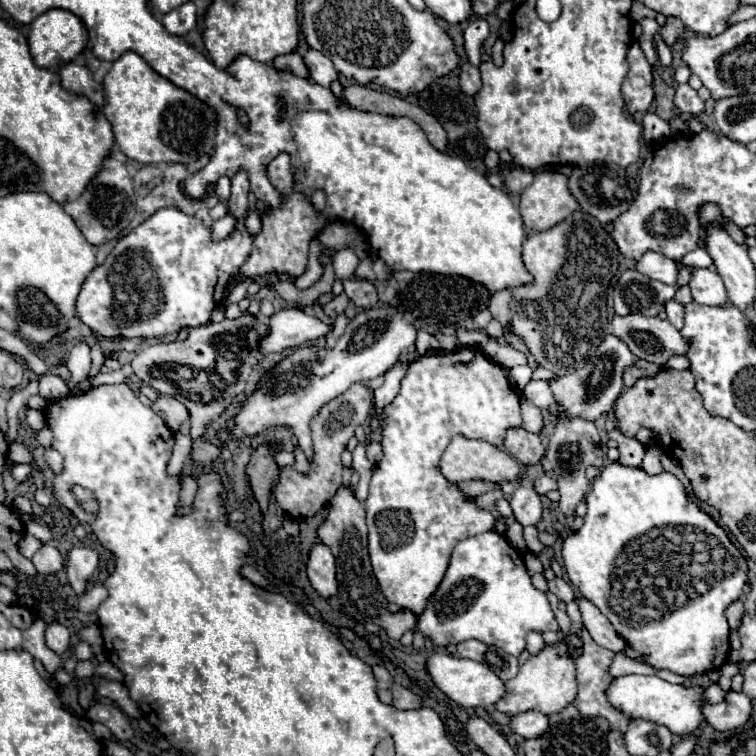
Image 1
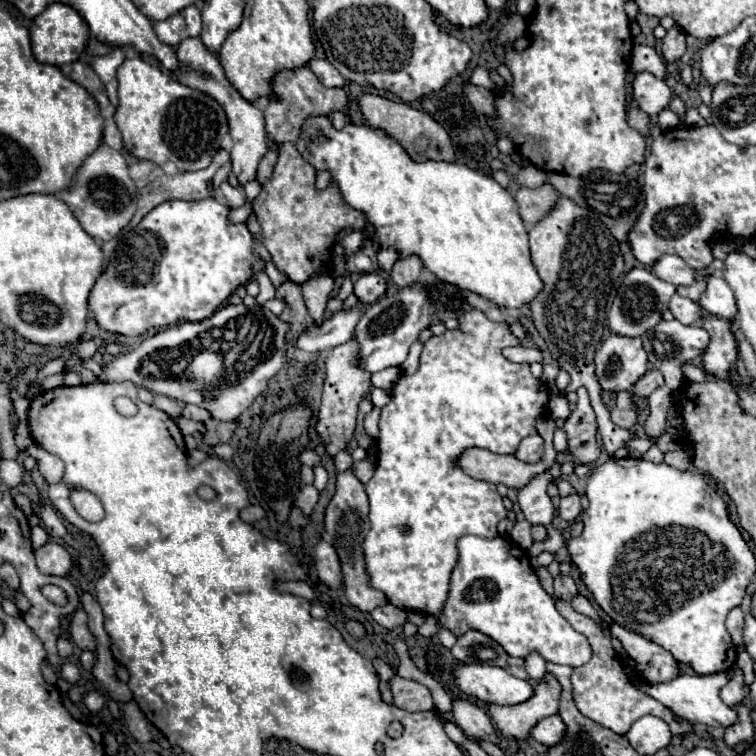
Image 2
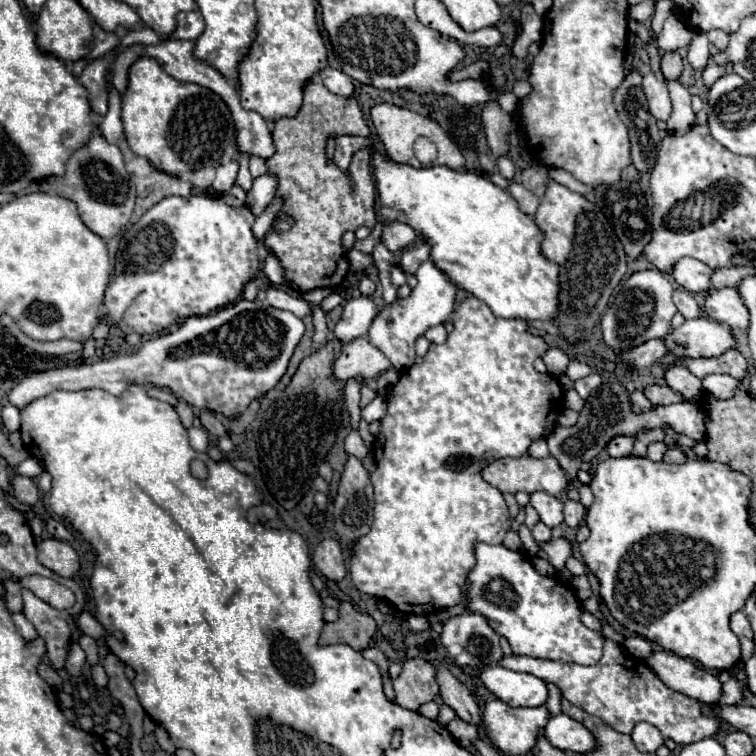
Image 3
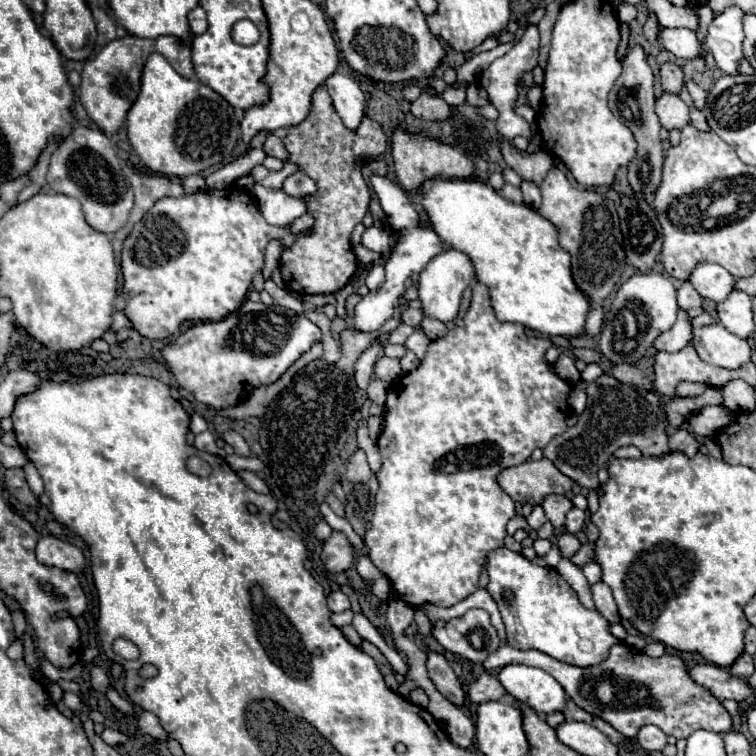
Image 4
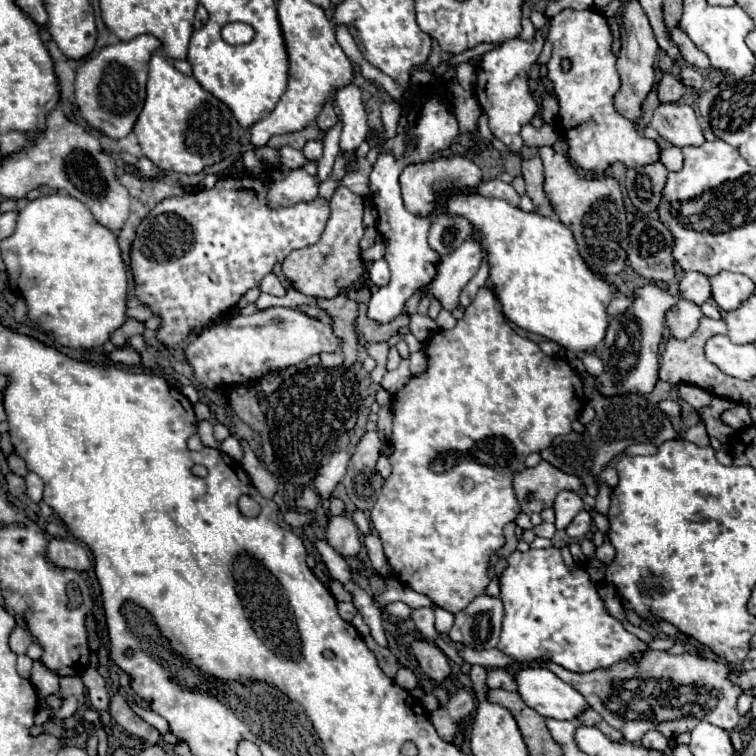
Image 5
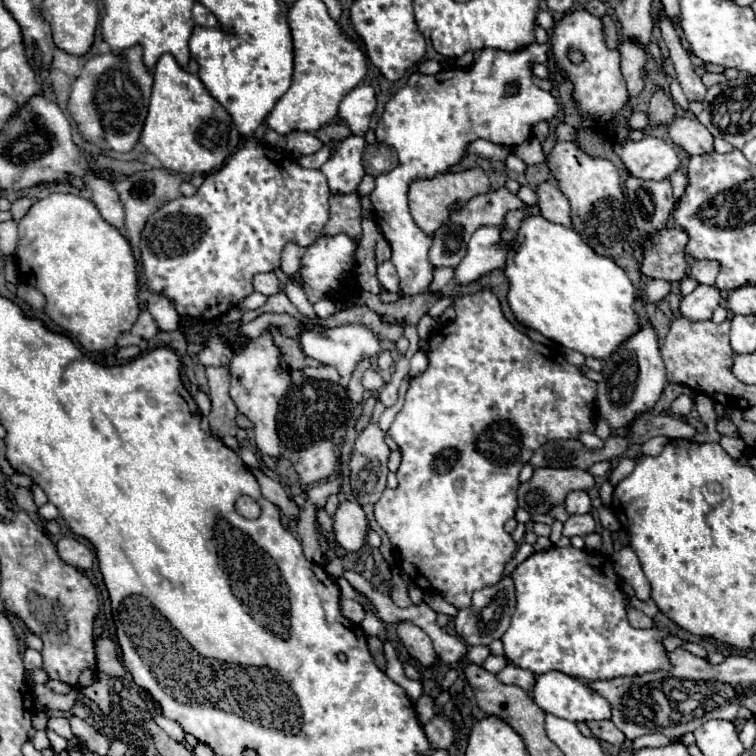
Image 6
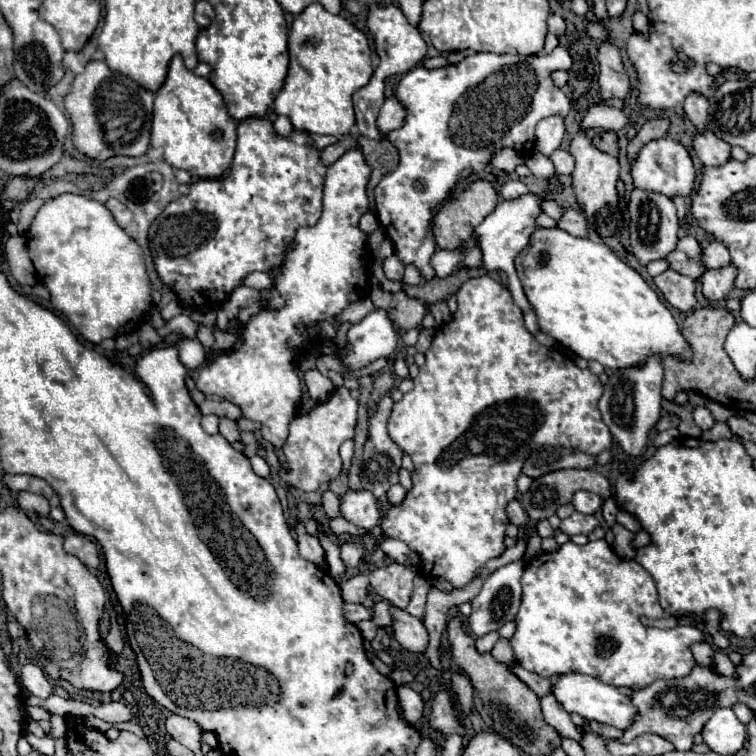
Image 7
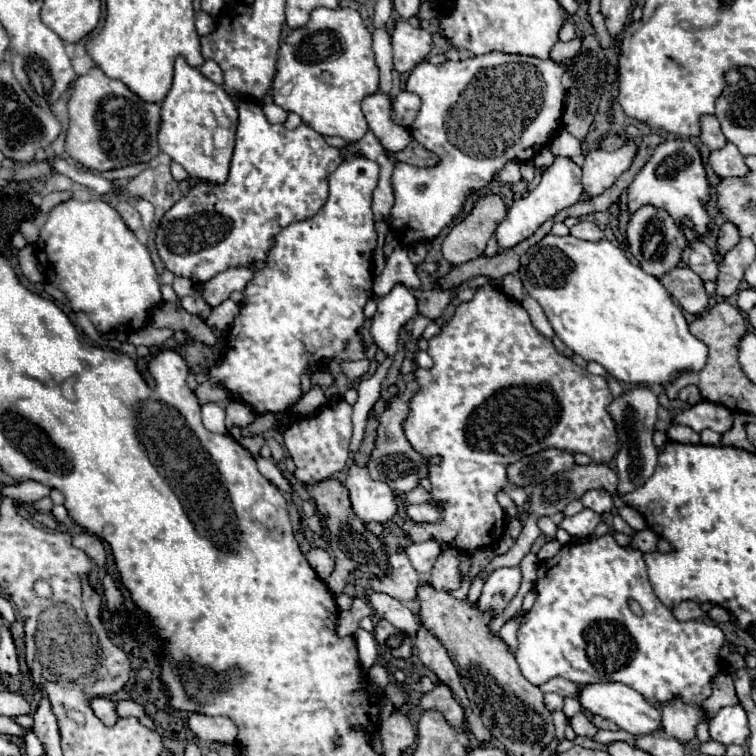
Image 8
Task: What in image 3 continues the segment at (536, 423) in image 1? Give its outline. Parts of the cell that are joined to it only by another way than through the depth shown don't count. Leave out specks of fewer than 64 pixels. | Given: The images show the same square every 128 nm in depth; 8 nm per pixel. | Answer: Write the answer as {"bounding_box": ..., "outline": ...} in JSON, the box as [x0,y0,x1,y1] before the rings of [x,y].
{"bounding_box":[482,454,568,496],"outline":[[[526,454],[520,458],[520,466],[512,466],[512,458],[492,460],[482,470],[482,478],[500,492],[510,494],[514,492],[532,494],[536,490],[544,490],[548,494],[560,496],[568,484],[568,476],[554,456],[536,460]]]}

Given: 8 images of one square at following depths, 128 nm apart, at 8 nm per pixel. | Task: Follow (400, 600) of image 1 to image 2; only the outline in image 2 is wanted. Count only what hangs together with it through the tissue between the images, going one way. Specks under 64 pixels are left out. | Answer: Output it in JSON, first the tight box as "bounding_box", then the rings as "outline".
{"bounding_box":[364,310,548,616],"outline":[[[470,310],[464,316],[458,318],[460,320],[460,330],[446,330],[442,336],[434,336],[428,342],[424,342],[422,348],[422,356],[420,356],[420,366],[414,374],[404,374],[398,378],[398,382],[392,386],[392,400],[382,408],[380,414],[380,436],[378,436],[378,466],[374,476],[370,478],[370,482],[366,484],[366,494],[370,500],[370,532],[364,540],[364,558],[366,558],[366,570],[372,578],[372,586],[380,592],[386,594],[388,602],[398,606],[400,610],[416,610],[422,614],[430,614],[436,616],[436,612],[440,612],[446,596],[448,596],[448,584],[450,584],[450,572],[456,566],[456,540],[460,536],[466,534],[476,534],[476,536],[484,536],[484,538],[492,538],[498,534],[496,524],[506,518],[506,508],[502,504],[502,496],[496,492],[496,488],[488,482],[480,482],[480,480],[472,480],[470,476],[466,476],[454,462],[456,456],[460,456],[460,452],[468,446],[478,446],[478,448],[488,448],[490,452],[496,454],[514,454],[520,440],[530,436],[532,432],[536,432],[534,422],[538,416],[546,414],[546,406],[548,406],[548,394],[538,390],[538,378],[534,378],[530,374],[530,366],[528,364],[512,364],[508,362],[500,350],[506,346],[514,346],[514,340],[518,340],[514,334],[510,334],[508,324],[496,324],[490,322],[480,310]]]}

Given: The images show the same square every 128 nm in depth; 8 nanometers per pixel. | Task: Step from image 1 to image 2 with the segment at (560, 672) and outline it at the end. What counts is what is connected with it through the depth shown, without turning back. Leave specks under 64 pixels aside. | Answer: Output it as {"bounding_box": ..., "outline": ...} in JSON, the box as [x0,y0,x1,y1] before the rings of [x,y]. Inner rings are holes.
{"bounding_box":[488,596,600,738],"outline":[[[574,596],[574,598],[572,598],[572,608],[574,608],[576,612],[584,614],[584,616],[590,616],[592,620],[598,620],[598,618],[600,618],[600,614],[594,610],[592,602],[590,602],[588,598],[584,598],[584,596]],[[546,672],[544,678],[534,684],[534,696],[522,704],[499,706],[490,704],[488,714],[504,736],[528,738],[528,732],[536,720],[558,714],[562,686],[554,674]]]}

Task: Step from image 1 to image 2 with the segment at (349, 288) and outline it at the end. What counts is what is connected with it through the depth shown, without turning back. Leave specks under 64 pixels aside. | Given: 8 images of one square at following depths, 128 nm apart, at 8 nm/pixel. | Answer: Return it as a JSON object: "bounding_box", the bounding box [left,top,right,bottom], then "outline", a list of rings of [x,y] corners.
{"bounding_box":[354,272,386,304],"outline":[[[368,272],[360,274],[358,280],[354,282],[354,294],[362,304],[372,304],[386,292],[386,280],[378,272]]]}

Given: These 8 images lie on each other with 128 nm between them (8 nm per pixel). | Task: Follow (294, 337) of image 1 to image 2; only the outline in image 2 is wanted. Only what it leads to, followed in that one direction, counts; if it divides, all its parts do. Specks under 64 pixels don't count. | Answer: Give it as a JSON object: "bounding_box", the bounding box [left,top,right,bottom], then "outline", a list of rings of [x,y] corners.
{"bounding_box":[292,308,362,352],"outline":[[[352,308],[350,312],[342,310],[322,324],[312,324],[310,328],[306,328],[296,340],[292,340],[292,344],[294,348],[304,352],[322,352],[346,344],[352,338],[356,320],[360,320],[360,316],[362,312],[358,308]]]}

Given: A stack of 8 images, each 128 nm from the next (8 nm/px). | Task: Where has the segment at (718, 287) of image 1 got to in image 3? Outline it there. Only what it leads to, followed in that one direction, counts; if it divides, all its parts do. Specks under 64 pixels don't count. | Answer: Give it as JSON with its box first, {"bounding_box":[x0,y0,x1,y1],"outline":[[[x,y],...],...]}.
{"bounding_box":[704,288,748,330],"outline":[[[716,288],[704,300],[706,314],[722,324],[728,324],[738,330],[748,326],[748,310],[736,288]]]}

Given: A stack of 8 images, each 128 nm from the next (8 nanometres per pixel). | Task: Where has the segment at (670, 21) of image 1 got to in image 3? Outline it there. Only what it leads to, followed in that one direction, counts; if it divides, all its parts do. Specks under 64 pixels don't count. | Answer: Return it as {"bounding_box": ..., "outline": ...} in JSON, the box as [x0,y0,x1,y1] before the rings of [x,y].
{"bounding_box":[662,52,682,80],"outline":[[[666,52],[662,56],[662,76],[666,80],[676,80],[682,74],[682,56],[680,52]]]}

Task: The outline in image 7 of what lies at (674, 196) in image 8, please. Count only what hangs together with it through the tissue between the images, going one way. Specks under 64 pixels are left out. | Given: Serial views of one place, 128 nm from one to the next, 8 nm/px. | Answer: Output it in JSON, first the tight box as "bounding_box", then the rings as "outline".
{"bounding_box":[632,138,696,198],"outline":[[[658,138],[648,142],[636,156],[636,160],[632,162],[632,178],[634,178],[634,186],[640,190],[650,190],[650,192],[662,192],[668,198],[674,198],[678,194],[688,196],[692,186],[694,186],[694,178],[696,178],[696,170],[692,166],[690,154],[688,150],[670,140],[670,138]]]}

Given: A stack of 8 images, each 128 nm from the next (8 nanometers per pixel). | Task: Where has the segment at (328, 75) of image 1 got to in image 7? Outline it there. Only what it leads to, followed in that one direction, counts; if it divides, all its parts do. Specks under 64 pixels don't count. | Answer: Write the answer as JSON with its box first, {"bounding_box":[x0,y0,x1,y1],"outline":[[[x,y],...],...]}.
{"bounding_box":[196,148,370,448],"outline":[[[350,148],[344,156],[340,156],[334,164],[328,166],[326,182],[324,182],[324,212],[316,226],[312,228],[298,228],[296,230],[296,248],[284,258],[280,270],[282,274],[276,278],[274,288],[286,300],[286,306],[280,312],[262,310],[256,314],[242,332],[242,346],[232,352],[222,352],[210,364],[200,368],[200,376],[196,380],[196,388],[206,396],[220,396],[236,404],[242,410],[242,416],[254,422],[260,422],[262,438],[270,442],[274,448],[282,448],[288,438],[288,424],[294,418],[294,404],[300,398],[300,378],[294,370],[296,354],[308,348],[316,336],[318,320],[334,322],[334,316],[342,312],[348,304],[356,302],[358,298],[366,296],[368,292],[368,276],[366,276],[366,234],[360,232],[358,220],[364,212],[368,212],[368,198],[366,198],[366,184],[370,178],[370,166],[364,162],[360,150]]]}

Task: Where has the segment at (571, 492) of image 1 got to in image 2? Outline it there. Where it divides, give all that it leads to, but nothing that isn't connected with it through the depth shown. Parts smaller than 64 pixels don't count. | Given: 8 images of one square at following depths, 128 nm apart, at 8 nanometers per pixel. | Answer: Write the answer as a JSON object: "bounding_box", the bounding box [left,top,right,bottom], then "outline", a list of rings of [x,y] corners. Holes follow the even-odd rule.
{"bounding_box":[558,388,600,522],"outline":[[[578,388],[578,404],[576,410],[566,418],[564,432],[568,438],[566,454],[572,456],[574,462],[596,462],[600,456],[600,446],[596,442],[596,416],[590,406],[590,398],[586,388]],[[574,492],[574,494],[570,494],[570,496],[560,498],[558,512],[560,512],[560,516],[562,516],[564,520],[568,520],[568,522],[576,520],[576,518],[580,516],[580,512],[582,512],[582,508],[580,508],[580,494]]]}

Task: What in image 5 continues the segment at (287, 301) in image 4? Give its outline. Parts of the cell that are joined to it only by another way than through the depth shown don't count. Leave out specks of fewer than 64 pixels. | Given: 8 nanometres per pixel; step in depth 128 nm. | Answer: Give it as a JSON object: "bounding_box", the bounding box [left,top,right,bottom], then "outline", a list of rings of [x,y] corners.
{"bounding_box":[260,274,286,296],"outline":[[[268,274],[268,276],[260,282],[260,290],[262,290],[262,292],[268,292],[268,294],[272,294],[272,296],[284,296],[284,294],[286,294],[284,286],[280,284],[280,280],[278,280],[274,274]]]}

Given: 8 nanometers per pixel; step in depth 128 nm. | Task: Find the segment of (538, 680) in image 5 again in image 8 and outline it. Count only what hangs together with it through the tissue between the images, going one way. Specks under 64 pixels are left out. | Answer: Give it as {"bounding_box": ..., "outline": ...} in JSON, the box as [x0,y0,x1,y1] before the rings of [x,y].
{"bounding_box":[578,682,660,736],"outline":[[[594,682],[594,684],[586,684],[586,686],[580,686],[580,692],[578,692],[578,702],[582,706],[582,710],[586,714],[592,714],[592,716],[602,716],[606,720],[612,720],[618,728],[634,734],[634,736],[640,736],[640,734],[652,734],[658,730],[660,726],[660,712],[658,712],[658,706],[650,704],[644,696],[640,696],[636,690],[620,684],[620,682]]]}

